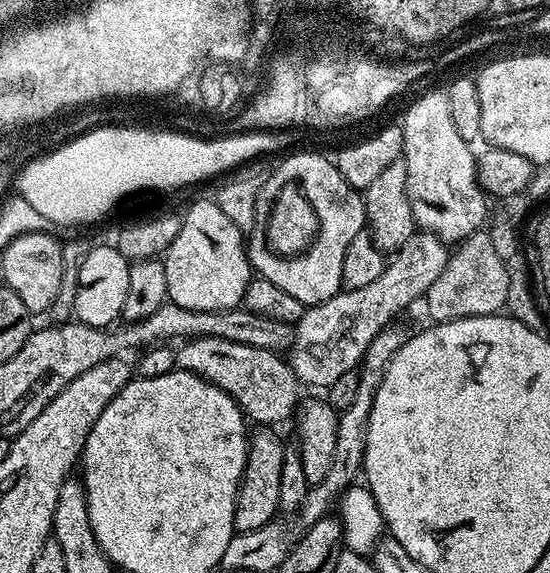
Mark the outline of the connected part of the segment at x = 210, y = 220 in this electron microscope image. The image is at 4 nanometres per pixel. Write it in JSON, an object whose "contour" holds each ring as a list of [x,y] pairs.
{"contour":[[[202,199],[182,215],[182,228],[164,256],[168,277],[169,302],[184,309],[227,311],[246,298],[252,280],[252,268],[244,232],[218,207],[217,202]]]}

